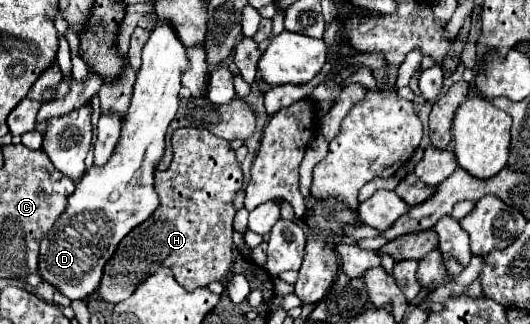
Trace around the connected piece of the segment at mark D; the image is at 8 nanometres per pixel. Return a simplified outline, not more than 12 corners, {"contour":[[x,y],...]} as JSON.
{"contour":[[170,21],[142,51],[114,155],[40,247],[68,299],[98,289],[158,207],[154,169],[190,67]]}

